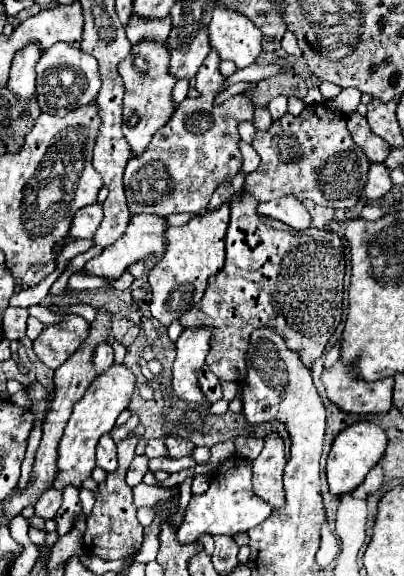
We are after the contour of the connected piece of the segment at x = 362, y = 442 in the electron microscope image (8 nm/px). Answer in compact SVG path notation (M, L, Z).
M354 423L350 427L346 427L336 441L332 443L330 455L328 455L328 465L326 465L326 481L328 481L328 489L332 495L340 497L344 493L352 493L368 475L368 471L382 459L384 451L386 451L386 433L374 425L374 423Z

